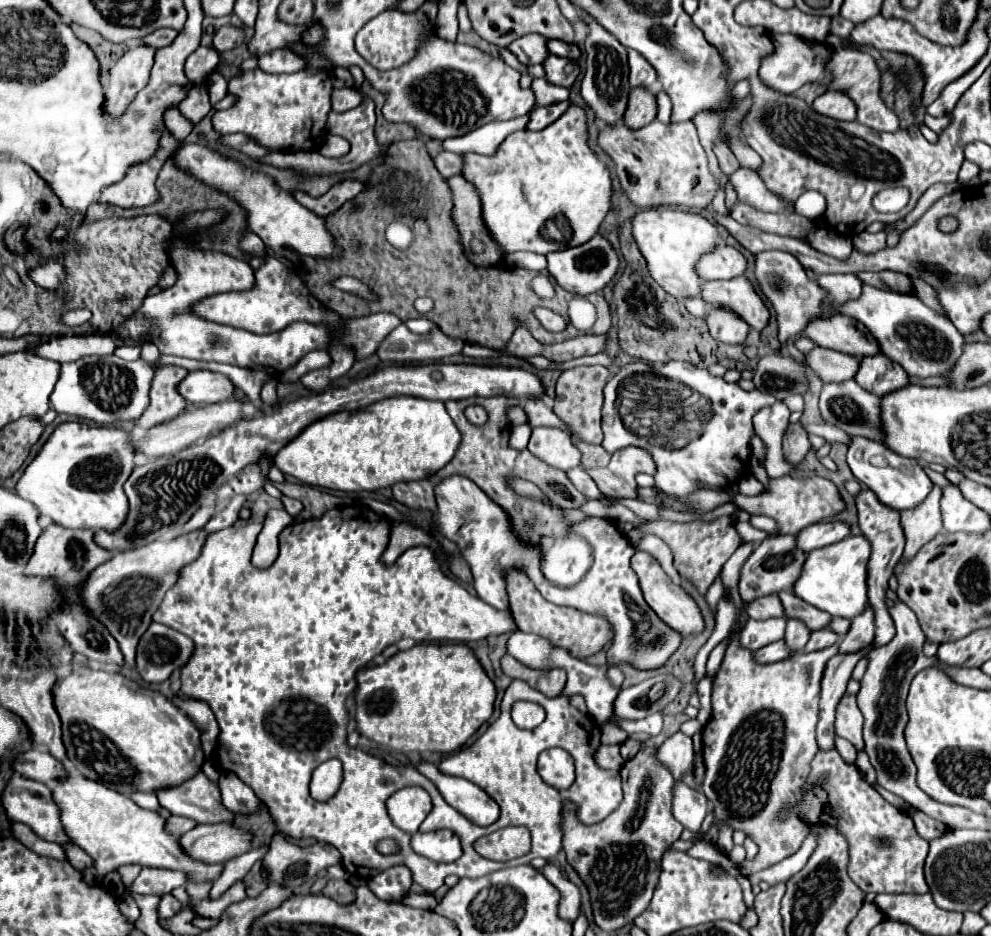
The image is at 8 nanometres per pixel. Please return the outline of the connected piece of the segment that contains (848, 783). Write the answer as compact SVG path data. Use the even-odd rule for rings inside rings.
M819 750L817 752L817 756L811 762L811 774L809 774L807 784L803 788L803 798L793 810L795 810L797 816L805 818L809 824L821 824L821 822L835 824L835 828L841 834L847 836L849 854L851 854L849 876L863 892L873 892L873 894L881 894L881 892L887 892L887 894L925 894L925 892L929 892L925 876L923 876L923 864L925 864L925 858L927 858L927 852L929 852L927 840L919 838L917 832L915 832L913 820L905 812L891 806L887 800L883 800L875 792L875 788L871 788L865 782L859 768L855 764L847 764L839 756L837 750L829 750L829 752ZM821 774L827 774L829 778L823 784L815 784L815 780ZM879 838L889 838L889 848L879 846L879 842L877 842Z

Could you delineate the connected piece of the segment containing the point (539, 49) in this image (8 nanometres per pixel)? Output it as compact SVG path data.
M527 34L517 38L515 42L509 44L509 50L519 58L521 64L533 66L533 64L543 64L543 60L551 54L547 52L547 38L541 34Z

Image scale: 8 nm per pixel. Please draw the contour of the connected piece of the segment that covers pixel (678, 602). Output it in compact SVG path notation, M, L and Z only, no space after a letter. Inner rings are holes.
M637 552L633 558L631 558L631 568L635 570L637 578L639 578L639 586L641 586L641 592L645 596L645 602L653 608L653 612L667 624L671 626L671 630L679 632L681 636L691 636L691 634L701 634L703 628L705 628L705 618L701 614L701 608L697 606L697 602L681 588L681 586L675 586L673 580L665 574L665 570L661 568L661 564L647 552Z

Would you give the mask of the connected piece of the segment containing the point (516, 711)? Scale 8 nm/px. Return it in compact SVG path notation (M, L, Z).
M517 701L511 708L511 716L519 728L533 730L545 720L545 710L535 702Z

